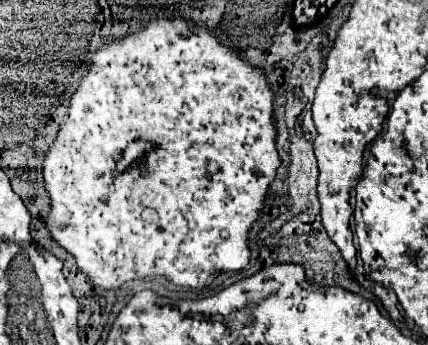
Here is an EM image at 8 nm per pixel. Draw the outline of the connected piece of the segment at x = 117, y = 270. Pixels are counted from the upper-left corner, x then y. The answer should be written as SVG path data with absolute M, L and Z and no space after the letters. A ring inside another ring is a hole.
M149 19L147 25L143 25L139 31L133 31L129 35L117 37L117 39L105 39L103 45L91 55L89 61L89 71L73 91L73 95L67 101L67 119L61 123L57 137L53 145L49 147L45 161L43 161L43 179L45 179L45 189L51 199L51 211L47 215L45 227L49 229L51 237L65 249L69 251L75 261L77 269L87 275L95 285L101 289L119 289L123 283L133 281L133 279L145 279L145 277L155 277L161 275L173 285L186 289L203 289L211 285L211 281L225 271L239 271L249 263L251 251L249 251L249 231L253 223L261 217L263 207L265 207L265 197L269 193L269 185L275 179L275 173L281 165L281 157L275 147L277 139L277 129L273 125L273 91L271 83L267 81L265 73L255 67L253 63L243 61L235 51L227 49L225 45L219 43L219 39L209 31L203 29L201 33L179 33L181 29L181 19ZM135 139L147 139L151 143L157 143L157 149L147 155L147 167L149 175L141 177L139 169L133 167L125 173L121 173L117 179L111 177L111 171L121 157L123 147ZM147 209L153 209L157 213L157 219L153 215L147 215Z

